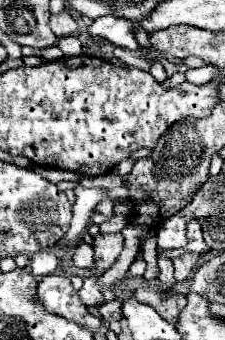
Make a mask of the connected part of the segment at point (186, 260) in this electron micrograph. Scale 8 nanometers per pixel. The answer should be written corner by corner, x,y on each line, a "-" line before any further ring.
184,253
178,259
174,259
174,277
176,281
186,281
190,273
196,269
200,255
198,253

